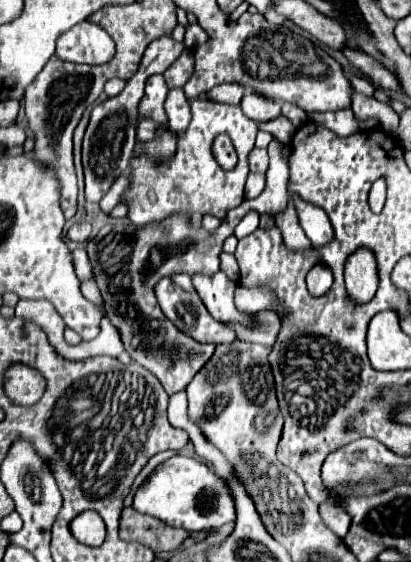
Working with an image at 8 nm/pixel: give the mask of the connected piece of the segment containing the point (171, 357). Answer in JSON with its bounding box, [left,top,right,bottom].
[87,139,289,395]

